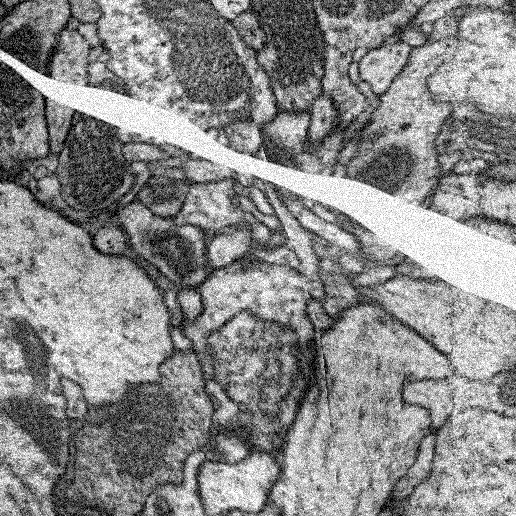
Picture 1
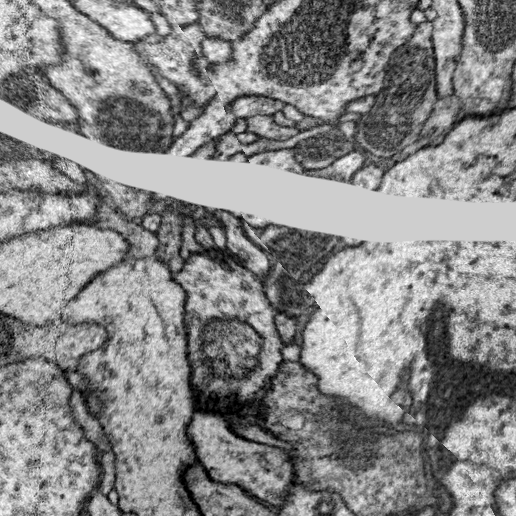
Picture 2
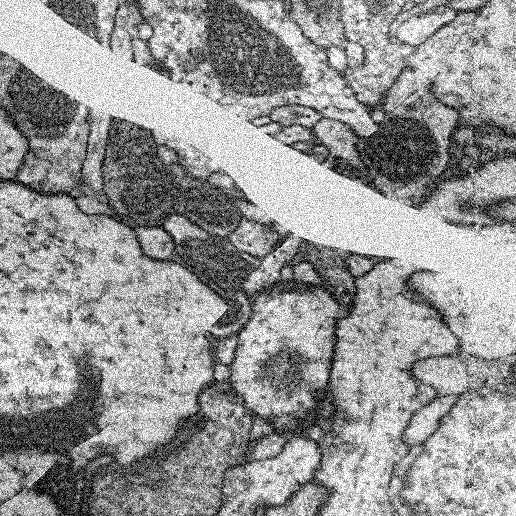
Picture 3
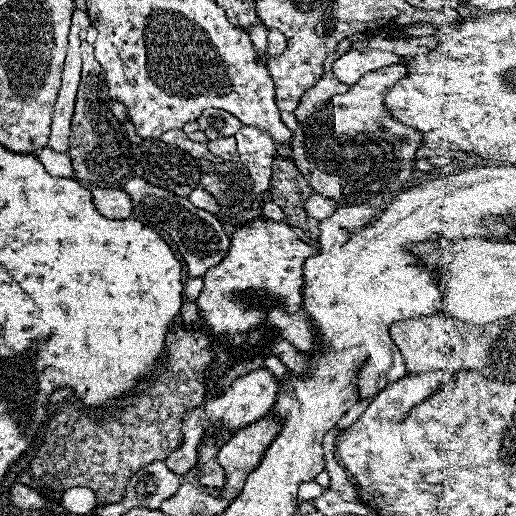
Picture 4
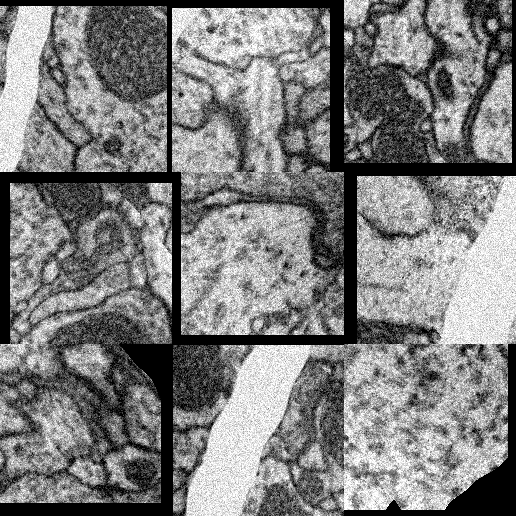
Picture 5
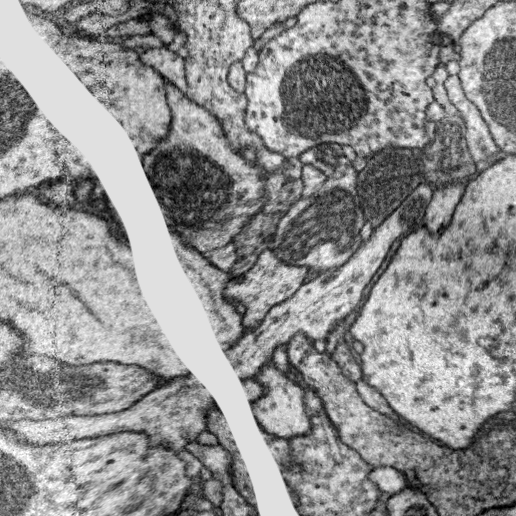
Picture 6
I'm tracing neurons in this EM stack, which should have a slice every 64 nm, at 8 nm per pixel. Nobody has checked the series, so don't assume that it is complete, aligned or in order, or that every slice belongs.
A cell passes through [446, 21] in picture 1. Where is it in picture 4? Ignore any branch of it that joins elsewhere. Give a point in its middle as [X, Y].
[404, 47]

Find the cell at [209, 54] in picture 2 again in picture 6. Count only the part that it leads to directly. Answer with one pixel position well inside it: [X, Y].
[251, 60]

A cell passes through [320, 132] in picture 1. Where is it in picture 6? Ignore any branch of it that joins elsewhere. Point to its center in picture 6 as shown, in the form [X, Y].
[237, 78]

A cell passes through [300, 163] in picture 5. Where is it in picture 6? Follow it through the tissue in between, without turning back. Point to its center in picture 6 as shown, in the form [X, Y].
[281, 358]

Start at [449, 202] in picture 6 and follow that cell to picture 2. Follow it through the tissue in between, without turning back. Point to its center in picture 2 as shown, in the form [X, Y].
[367, 179]

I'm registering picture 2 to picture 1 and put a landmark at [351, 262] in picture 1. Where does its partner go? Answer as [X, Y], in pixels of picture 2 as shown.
[151, 219]

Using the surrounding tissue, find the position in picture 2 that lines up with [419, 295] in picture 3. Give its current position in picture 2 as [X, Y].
[108, 255]

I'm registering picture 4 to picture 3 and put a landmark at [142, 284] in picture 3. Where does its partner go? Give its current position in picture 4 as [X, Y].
[100, 242]

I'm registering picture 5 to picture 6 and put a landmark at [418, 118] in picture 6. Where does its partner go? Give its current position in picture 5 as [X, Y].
[45, 259]

